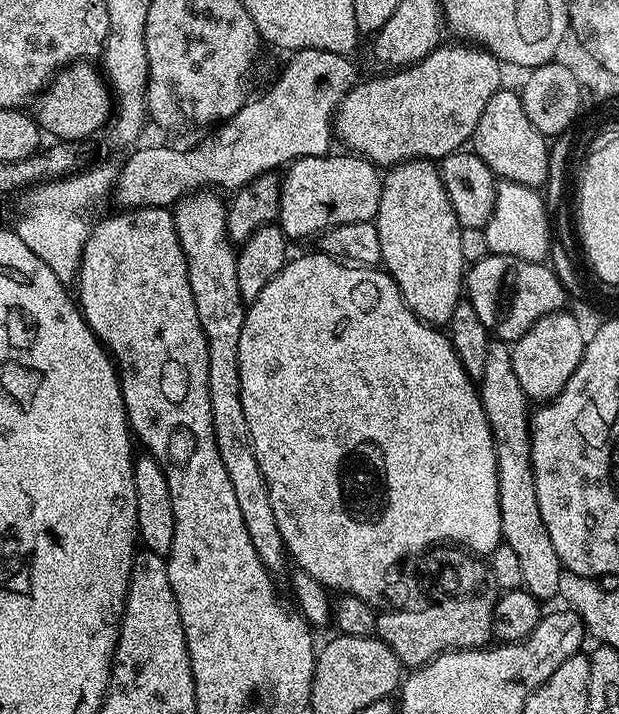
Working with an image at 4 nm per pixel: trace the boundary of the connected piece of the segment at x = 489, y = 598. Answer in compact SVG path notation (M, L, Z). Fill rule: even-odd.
M480 588L476 596L467 596L465 600L456 600L456 604L444 604L441 608L432 608L432 612L404 612L389 614L376 620L375 635L379 636L394 654L398 654L405 669L415 670L427 664L441 652L455 652L458 648L482 648L493 639L492 615L498 592L496 588Z

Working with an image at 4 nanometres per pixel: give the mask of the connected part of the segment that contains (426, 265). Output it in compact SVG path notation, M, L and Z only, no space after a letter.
M406 160L389 167L382 180L375 226L382 242L383 271L392 277L419 320L447 325L466 288L460 223L450 206L440 169L431 160Z

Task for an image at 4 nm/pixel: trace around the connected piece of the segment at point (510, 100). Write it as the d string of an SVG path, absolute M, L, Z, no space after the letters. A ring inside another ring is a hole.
M508 86L501 87L499 92L486 102L482 118L470 141L471 151L475 152L486 166L490 166L493 176L501 181L509 180L527 188L543 189L548 183L549 141L526 118L526 110L520 101L519 91L511 92Z

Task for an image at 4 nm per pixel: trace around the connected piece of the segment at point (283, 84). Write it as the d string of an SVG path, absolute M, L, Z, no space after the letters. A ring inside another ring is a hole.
M302 48L302 49L293 51L291 53L291 55L289 55L289 56L292 56L292 57L289 58L288 65L286 65L285 68L281 70L280 77L278 77L277 80L274 81L273 84L270 85L269 88L266 89L265 92L262 93L261 96L257 98L257 100L256 100L256 97L249 99L248 103L246 103L242 106L242 110L238 110L238 114L234 114L233 116L231 116L231 118L229 120L223 121L223 123L221 123L219 126L213 127L211 129L211 131L209 131L209 132L212 132L212 131L213 132L210 133L209 136L205 138L205 140L198 141L197 144L194 145L193 148L189 150L189 152L183 152L183 150L180 148L163 148L163 146L160 144L154 145L153 148L137 147L135 150L132 150L132 151L137 150L137 152L132 152L129 154L128 161L125 162L124 168L123 168L123 164L122 164L122 167L119 169L118 175L116 178L116 187L114 189L114 200L117 200L117 202L120 203L117 205L119 205L119 207L124 210L127 210L130 208L166 208L166 209L171 209L173 206L179 204L180 201L184 199L184 197L192 195L192 193L197 190L212 190L212 189L221 190L220 188L229 188L229 190L235 190L238 188L244 188L252 180L257 180L260 176L264 175L265 172L276 172L277 170L283 169L285 166L291 164L293 160L301 160L301 158L303 156L327 156L327 155L329 155L331 148L328 148L328 147L330 147L331 144L334 144L334 117L336 114L336 108L338 107L338 105L340 105L341 98L343 98L344 95L352 89L352 86L355 83L357 83L358 75L356 76L356 70L355 70L353 64L348 60L350 58L345 53L342 53L342 52L331 52L330 50L314 50L313 48Z

